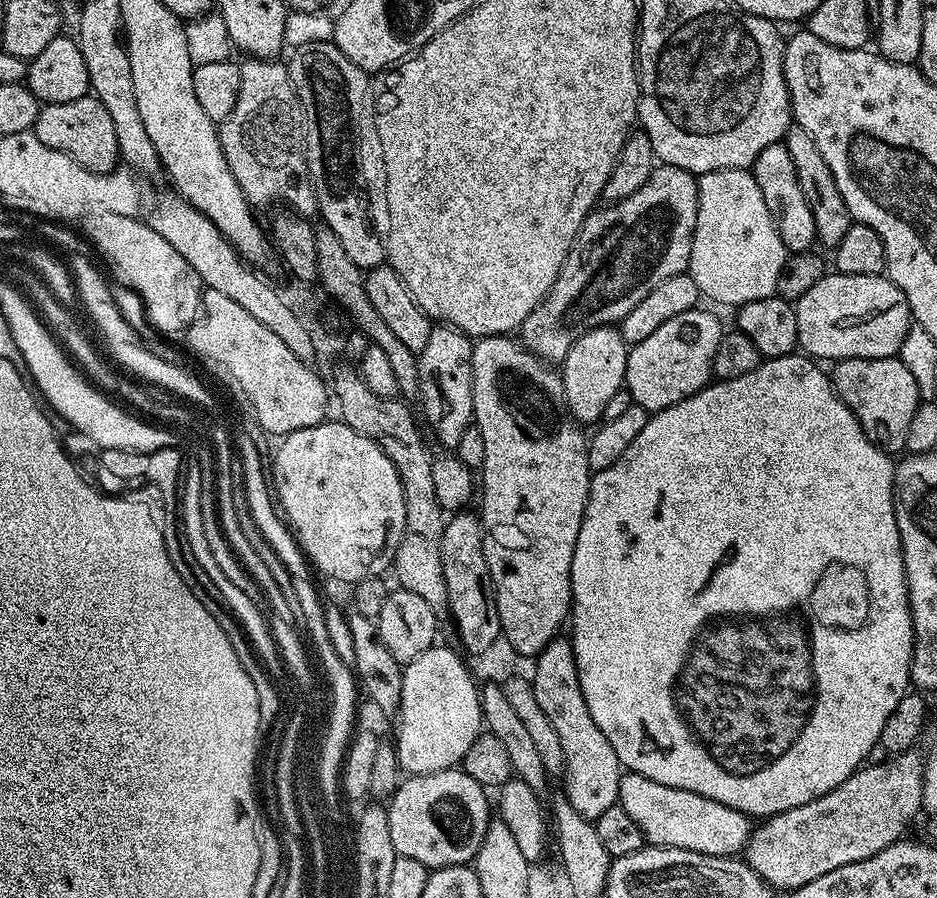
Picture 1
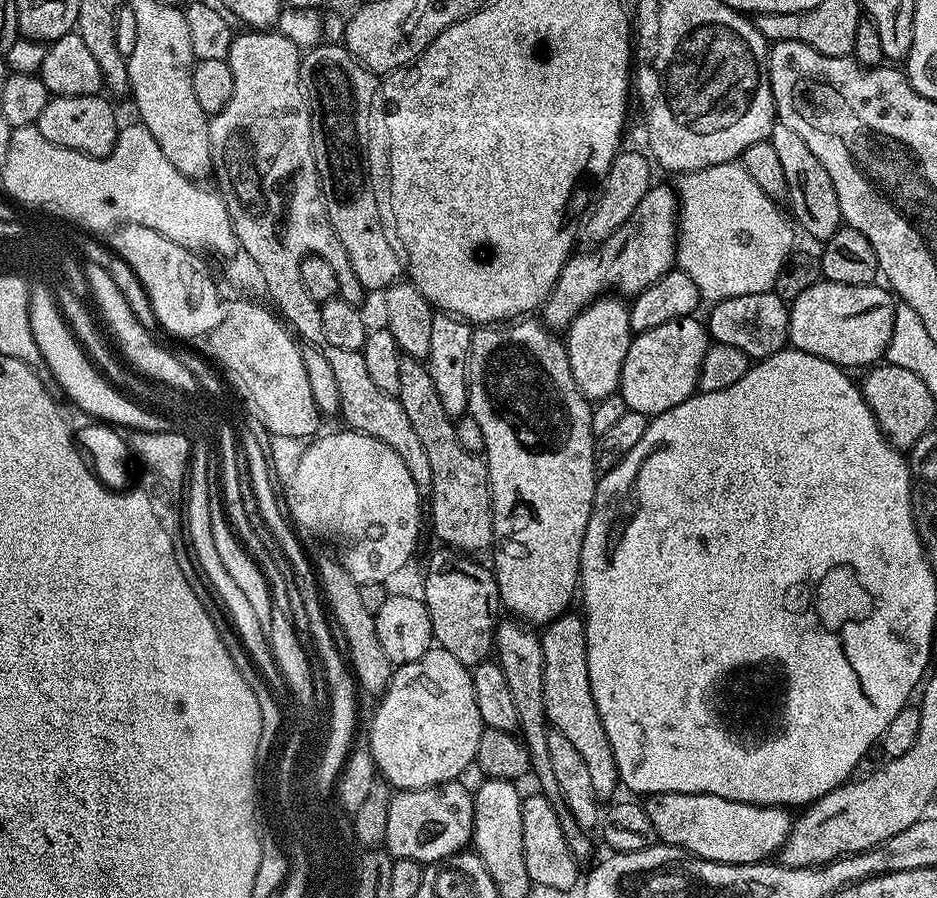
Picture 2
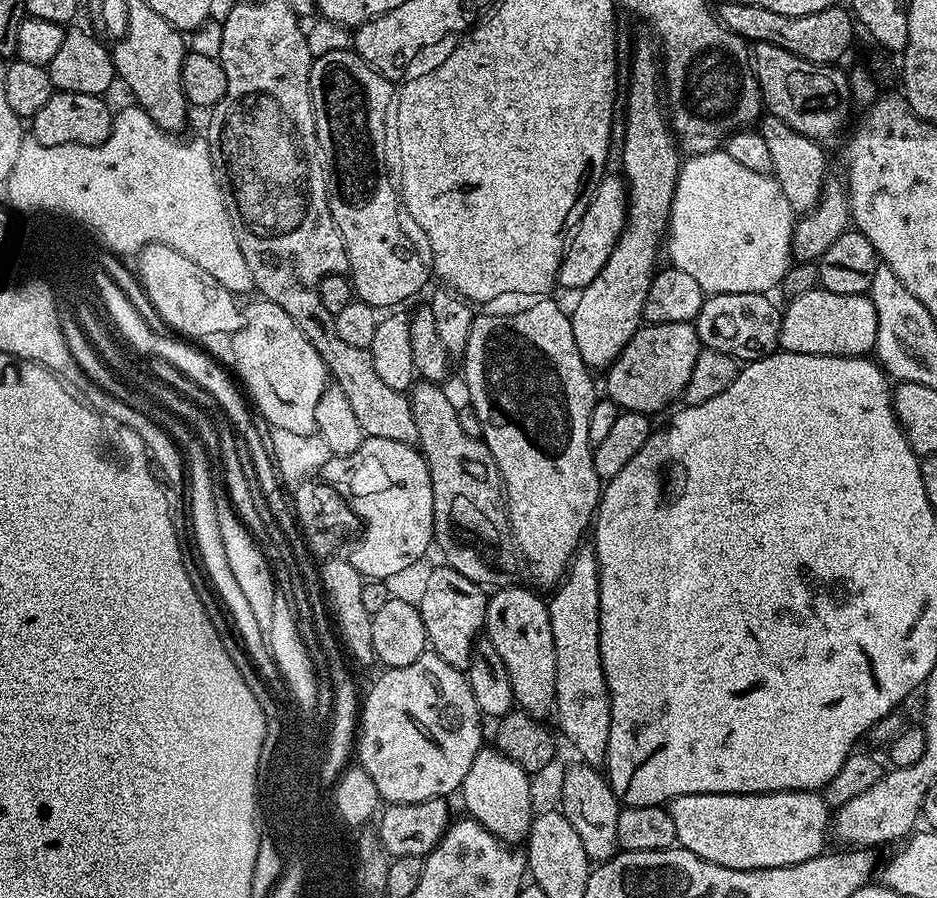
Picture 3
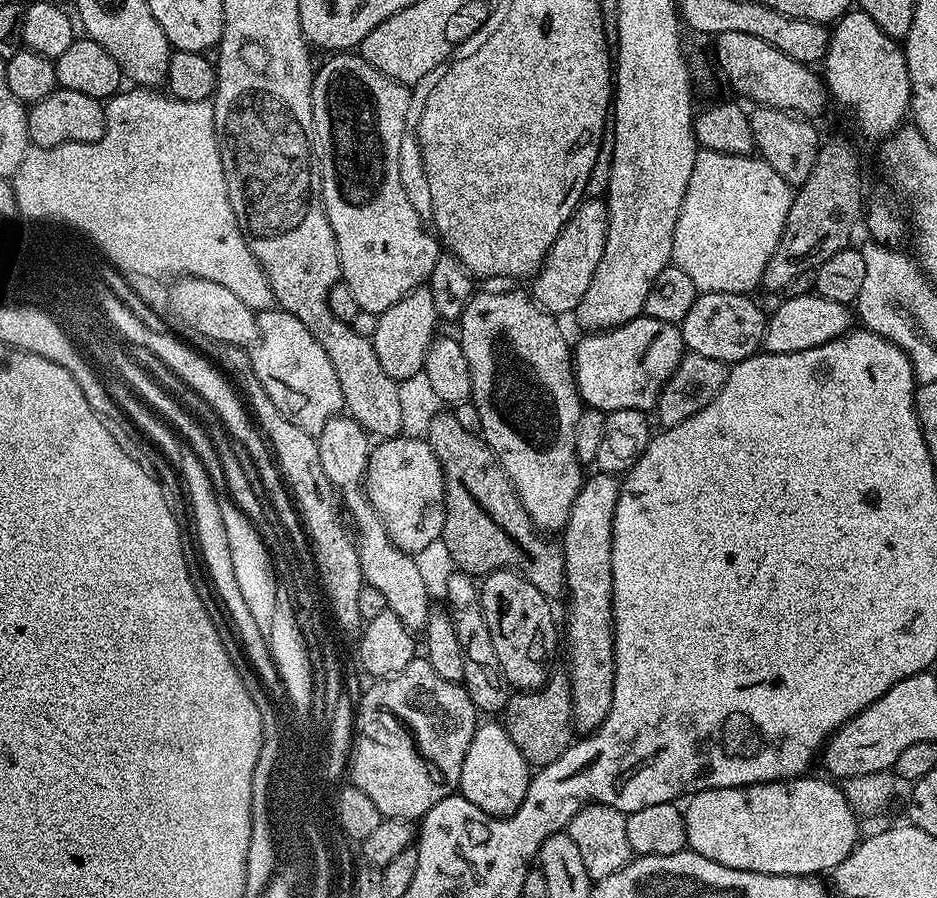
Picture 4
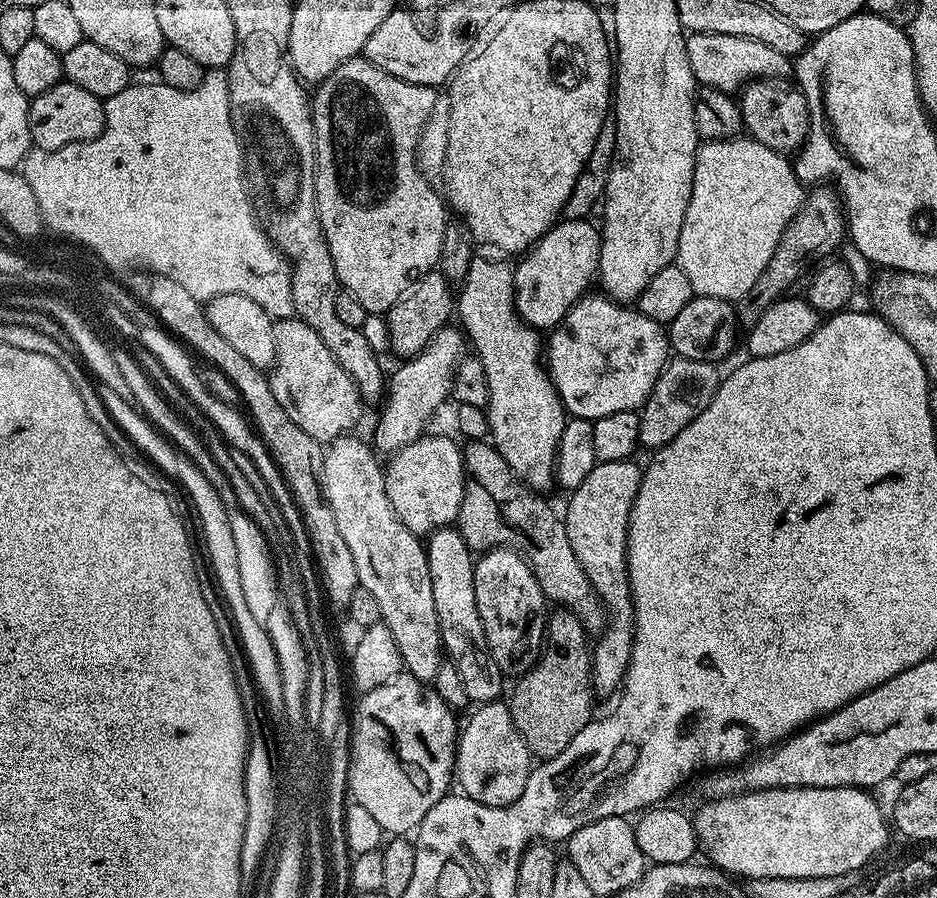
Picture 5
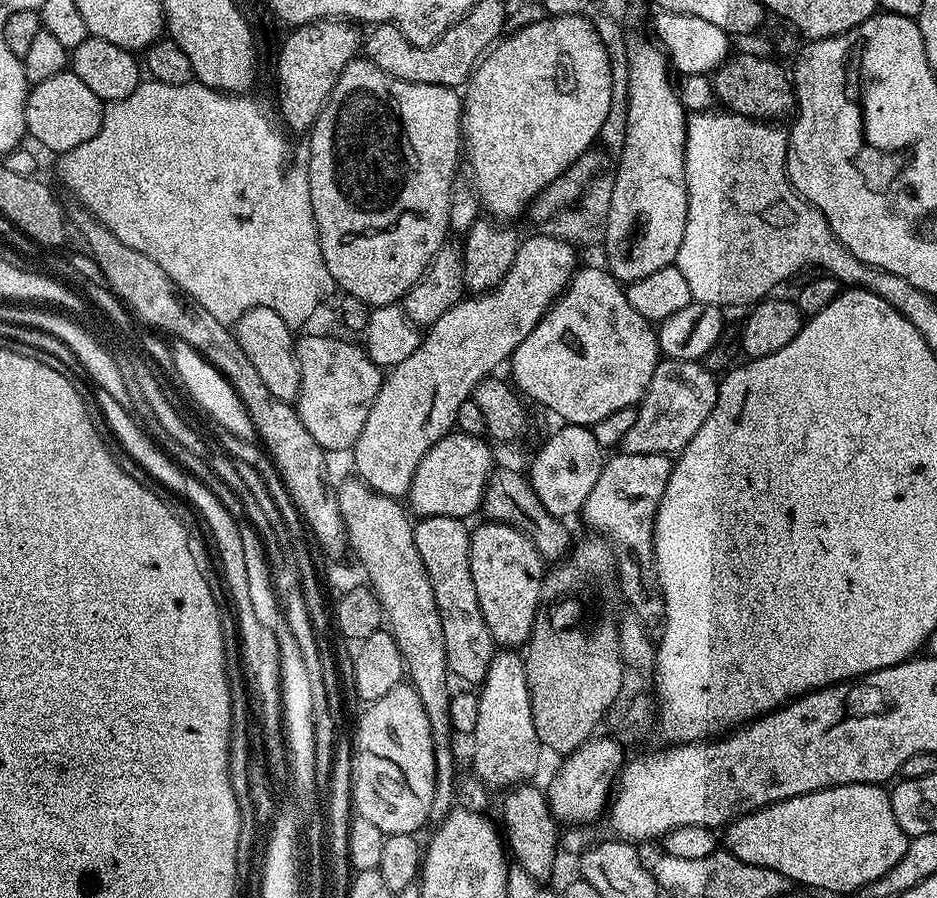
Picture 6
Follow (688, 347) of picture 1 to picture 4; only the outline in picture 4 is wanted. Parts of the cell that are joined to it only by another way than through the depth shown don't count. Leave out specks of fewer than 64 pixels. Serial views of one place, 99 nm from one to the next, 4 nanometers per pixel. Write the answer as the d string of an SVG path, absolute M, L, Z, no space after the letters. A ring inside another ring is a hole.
M638 315L617 328L584 334L574 344L574 367L580 399L602 413L614 410L652 410L666 382L686 355L684 339L677 325Z

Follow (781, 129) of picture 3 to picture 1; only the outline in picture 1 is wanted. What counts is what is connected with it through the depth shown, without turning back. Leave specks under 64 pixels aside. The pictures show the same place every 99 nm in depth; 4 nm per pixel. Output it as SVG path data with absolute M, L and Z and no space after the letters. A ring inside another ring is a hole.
M792 123L782 142L790 154L790 162L794 164L802 198L806 198L810 206L810 214L814 216L816 239L821 245L824 243L828 250L835 250L838 242L842 242L842 237L846 235L846 230L850 230L854 222L838 190L838 182L834 182L834 174L830 174L830 166L826 166L826 158L822 158L822 150L818 150L814 138L810 138L810 134L806 134L806 130L802 130L800 124Z

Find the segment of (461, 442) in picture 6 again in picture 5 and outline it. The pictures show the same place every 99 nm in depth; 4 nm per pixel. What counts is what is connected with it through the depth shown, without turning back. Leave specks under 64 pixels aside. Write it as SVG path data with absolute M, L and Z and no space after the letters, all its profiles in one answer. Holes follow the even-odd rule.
M425 434L398 450L387 461L384 481L390 504L398 518L424 538L440 528L455 525L460 519L460 507L464 501L466 469L461 445L448 436Z

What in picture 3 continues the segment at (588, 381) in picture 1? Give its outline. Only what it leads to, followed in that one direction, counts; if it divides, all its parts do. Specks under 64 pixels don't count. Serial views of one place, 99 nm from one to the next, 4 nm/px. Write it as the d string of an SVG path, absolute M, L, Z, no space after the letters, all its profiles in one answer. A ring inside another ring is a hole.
M651 39L640 40L636 44L636 53L632 56L632 73L628 76L628 109L624 116L624 136L622 135L622 169L628 194L628 221L610 254L606 258L606 266L590 282L590 286L579 289L576 305L570 308L574 342L578 342L578 354L582 354L582 362L589 370L607 370L622 354L622 350L634 338L634 334L642 326L644 307L646 306L646 290L650 290L650 282L658 271L656 264L656 247L661 247L662 237L668 227L668 215L672 209L674 186L680 173L682 152L678 141L672 135L672 126L668 123L665 101L662 99L662 64L658 59L658 48Z

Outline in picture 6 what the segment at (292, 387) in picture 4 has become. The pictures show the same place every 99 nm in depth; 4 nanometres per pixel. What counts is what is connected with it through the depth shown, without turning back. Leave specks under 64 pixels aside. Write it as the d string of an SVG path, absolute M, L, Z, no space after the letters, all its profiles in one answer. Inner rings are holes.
M304 336L296 340L296 361L300 367L300 395L296 397L294 407L302 418L302 426L306 426L306 430L310 430L310 434L314 437L314 442L318 442L318 446L322 446L325 453L328 454L344 451L344 453L347 453L355 448L358 434L362 434L362 426L366 426L366 414L370 414L370 406L374 406L374 398L378 398L378 390L384 381L382 368L371 360L359 343L357 344L351 344L348 340L335 340L332 336Z

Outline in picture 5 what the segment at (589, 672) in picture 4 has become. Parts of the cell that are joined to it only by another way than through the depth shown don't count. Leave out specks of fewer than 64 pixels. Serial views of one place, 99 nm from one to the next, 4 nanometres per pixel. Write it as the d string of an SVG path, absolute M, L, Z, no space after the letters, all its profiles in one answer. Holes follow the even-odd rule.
M635 459L598 462L579 486L571 489L568 509L562 512L566 538L570 538L570 546L608 615L604 631L592 644L592 687L597 697L615 693L623 685L632 653L636 619L628 577L628 523L642 477L641 465L636 463Z

